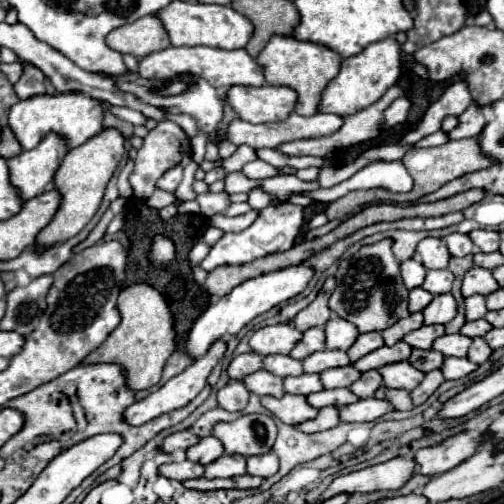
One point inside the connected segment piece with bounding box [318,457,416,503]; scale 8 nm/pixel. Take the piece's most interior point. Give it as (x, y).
(389, 476)

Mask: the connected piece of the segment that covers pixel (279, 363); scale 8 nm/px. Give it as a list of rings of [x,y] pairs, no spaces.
[[[268,355],[264,357],[264,369],[278,375],[278,377],[288,377],[288,375],[302,375],[302,361],[292,359],[290,355]]]

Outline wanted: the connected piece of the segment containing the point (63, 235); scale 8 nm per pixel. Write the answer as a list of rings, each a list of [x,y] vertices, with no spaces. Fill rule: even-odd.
[[[114,127],[102,129],[98,135],[90,137],[86,143],[68,151],[68,155],[60,163],[54,177],[54,185],[62,193],[62,203],[54,219],[40,231],[36,239],[38,243],[60,243],[74,237],[86,227],[86,223],[96,215],[104,197],[104,189],[110,177],[114,175],[122,155],[124,155],[124,135]]]

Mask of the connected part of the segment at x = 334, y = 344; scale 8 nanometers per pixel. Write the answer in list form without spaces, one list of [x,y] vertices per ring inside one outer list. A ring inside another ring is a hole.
[[[332,315],[330,321],[326,323],[326,349],[340,349],[340,351],[348,351],[354,341],[358,339],[358,329],[354,323]]]

